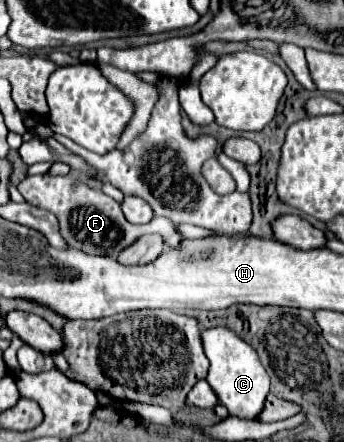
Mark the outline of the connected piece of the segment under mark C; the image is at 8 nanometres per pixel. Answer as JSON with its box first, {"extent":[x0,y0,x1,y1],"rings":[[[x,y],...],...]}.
{"extent":[201,328,269,420],"rings":[[[227,328],[203,330],[201,338],[205,356],[211,362],[207,382],[217,394],[219,402],[229,410],[229,416],[237,416],[243,420],[257,420],[269,392],[269,376],[261,366],[257,352]]]}

